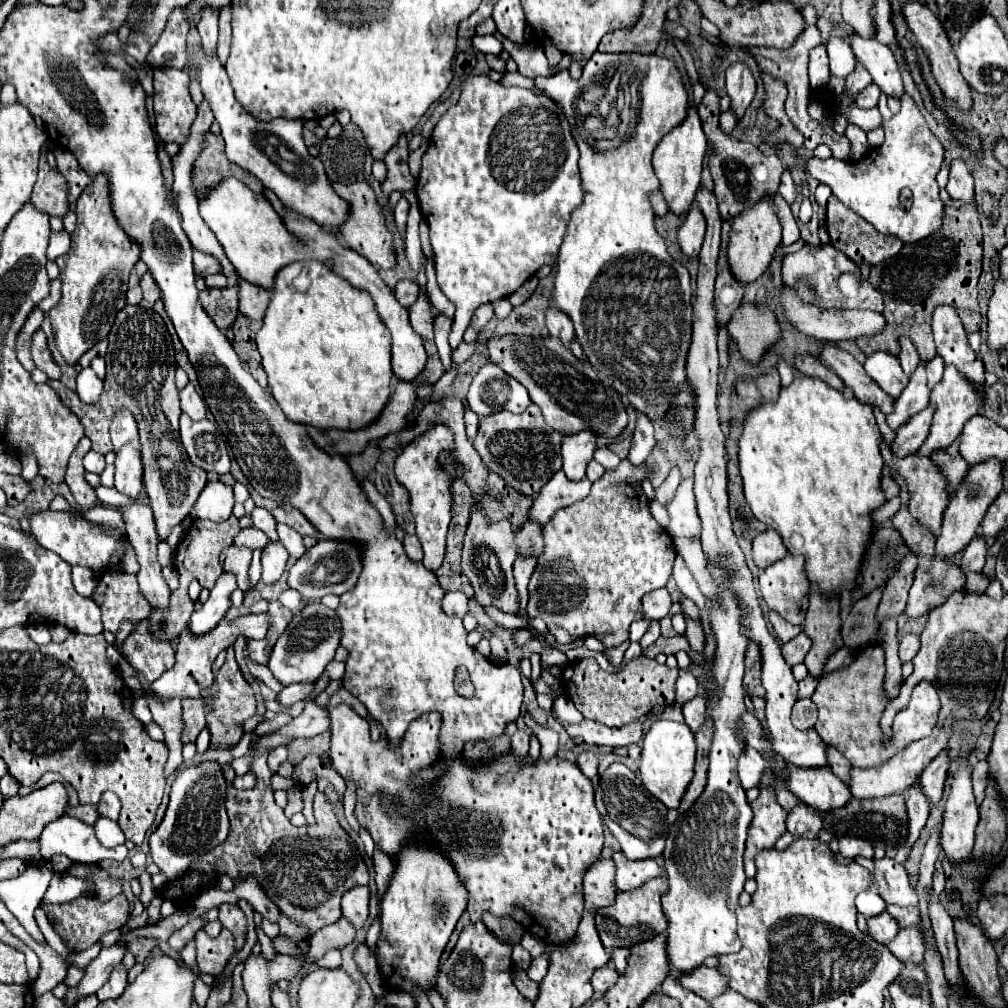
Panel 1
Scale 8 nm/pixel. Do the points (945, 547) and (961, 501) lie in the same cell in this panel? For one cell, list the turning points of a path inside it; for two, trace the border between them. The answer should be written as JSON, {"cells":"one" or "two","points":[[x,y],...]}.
{"cells":"one","points":[[954,543]]}

